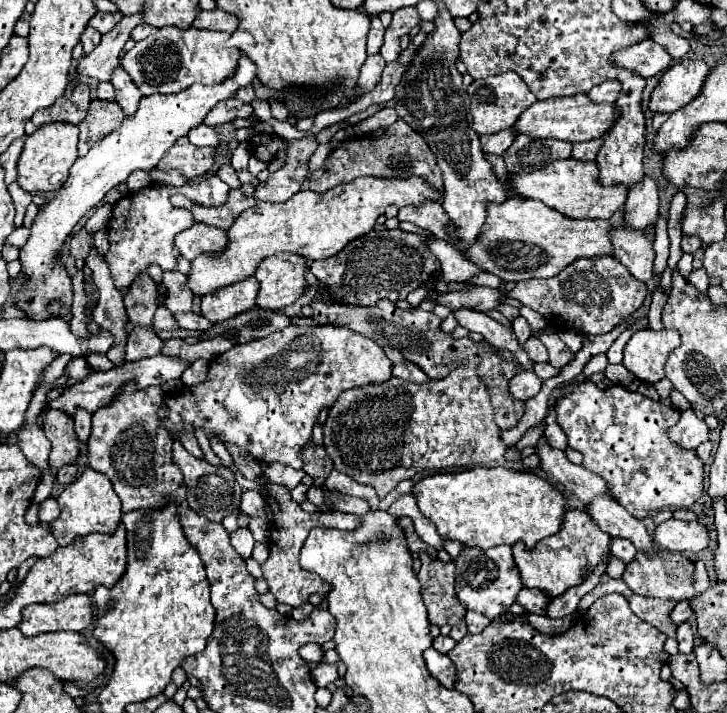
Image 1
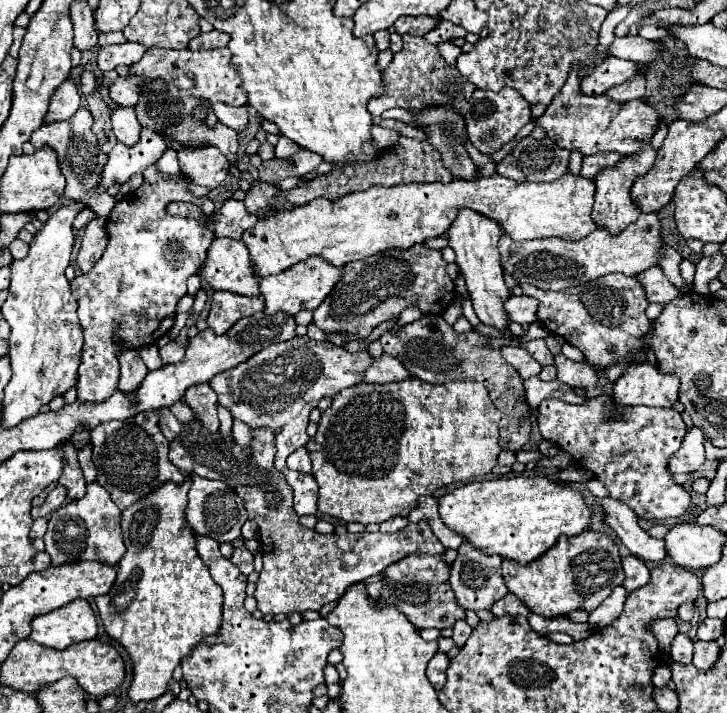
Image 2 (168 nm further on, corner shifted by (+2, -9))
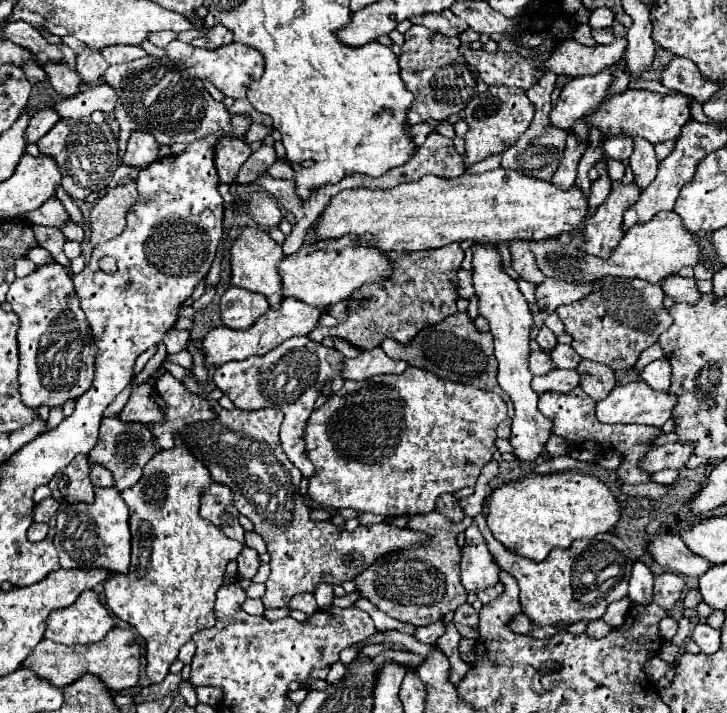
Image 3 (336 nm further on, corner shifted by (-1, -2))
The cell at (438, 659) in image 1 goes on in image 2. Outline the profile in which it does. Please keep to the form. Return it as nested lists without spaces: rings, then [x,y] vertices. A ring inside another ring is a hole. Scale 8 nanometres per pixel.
[[[435,654],[427,666],[427,678],[435,690],[441,690],[445,686],[447,664],[449,664],[449,658],[445,654]]]

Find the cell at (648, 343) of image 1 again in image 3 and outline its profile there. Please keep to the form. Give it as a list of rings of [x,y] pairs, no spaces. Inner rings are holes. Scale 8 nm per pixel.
[[[644,381],[618,385],[604,401],[598,401],[596,417],[600,423],[638,423],[662,427],[672,417],[674,395],[654,391]]]

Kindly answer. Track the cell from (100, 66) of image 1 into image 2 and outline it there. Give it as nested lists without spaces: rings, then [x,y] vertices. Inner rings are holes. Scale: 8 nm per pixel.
[[[65,80],[51,98],[51,106],[45,116],[45,122],[69,120],[77,112],[77,108],[81,106],[77,102],[79,102],[79,90],[77,90],[75,80]]]

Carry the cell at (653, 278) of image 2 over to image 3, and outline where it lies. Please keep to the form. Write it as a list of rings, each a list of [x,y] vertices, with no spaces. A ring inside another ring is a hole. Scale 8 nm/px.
[[[680,275],[666,277],[662,281],[662,289],[674,301],[684,301],[684,303],[690,303],[690,305],[698,303],[698,297],[702,297],[702,293],[696,287],[696,279],[684,279]]]

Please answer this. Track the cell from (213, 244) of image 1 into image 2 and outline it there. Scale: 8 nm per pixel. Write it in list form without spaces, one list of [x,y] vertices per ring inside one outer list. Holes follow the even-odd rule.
[[[215,238],[197,274],[213,290],[229,290],[245,296],[259,294],[259,278],[251,272],[249,252],[241,240]]]

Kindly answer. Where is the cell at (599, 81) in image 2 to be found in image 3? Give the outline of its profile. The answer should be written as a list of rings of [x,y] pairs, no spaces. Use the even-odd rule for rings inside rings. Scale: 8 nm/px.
[[[608,67],[598,75],[584,75],[566,83],[560,93],[558,103],[552,107],[548,115],[552,125],[564,131],[570,131],[572,125],[584,113],[588,113],[594,105],[602,101],[602,97],[608,93],[612,79],[614,79],[612,67]]]

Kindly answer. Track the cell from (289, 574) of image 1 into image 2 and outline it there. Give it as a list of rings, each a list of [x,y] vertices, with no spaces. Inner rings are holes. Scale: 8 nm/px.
[[[199,420],[185,424],[185,430],[181,436],[171,442],[169,450],[169,460],[181,470],[181,472],[193,472],[201,478],[211,478],[211,480],[223,480],[227,486],[231,486],[239,496],[243,498],[243,504],[249,512],[249,520],[255,520],[259,526],[259,538],[263,544],[263,570],[259,572],[259,582],[255,590],[257,598],[257,608],[263,614],[289,614],[289,612],[305,612],[305,610],[321,610],[325,604],[339,600],[343,592],[361,580],[367,580],[379,572],[383,572],[389,564],[395,564],[397,560],[409,556],[409,554],[433,554],[441,556],[445,552],[443,544],[433,536],[431,528],[427,522],[417,522],[417,524],[407,524],[403,530],[395,534],[381,534],[381,532],[361,532],[361,534],[319,534],[315,530],[309,530],[299,524],[299,516],[295,516],[293,510],[293,492],[281,472],[273,468],[273,434],[269,428],[259,428],[253,432],[253,456],[245,458],[243,450],[239,444],[225,444],[221,440],[221,434],[213,434],[199,424]]]

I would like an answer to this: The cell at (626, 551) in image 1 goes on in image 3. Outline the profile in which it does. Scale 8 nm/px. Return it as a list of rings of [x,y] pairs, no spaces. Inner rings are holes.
[[[638,561],[632,569],[632,575],[630,575],[628,597],[638,605],[650,605],[652,587],[654,587],[654,577],[652,577],[650,569],[642,561]]]

